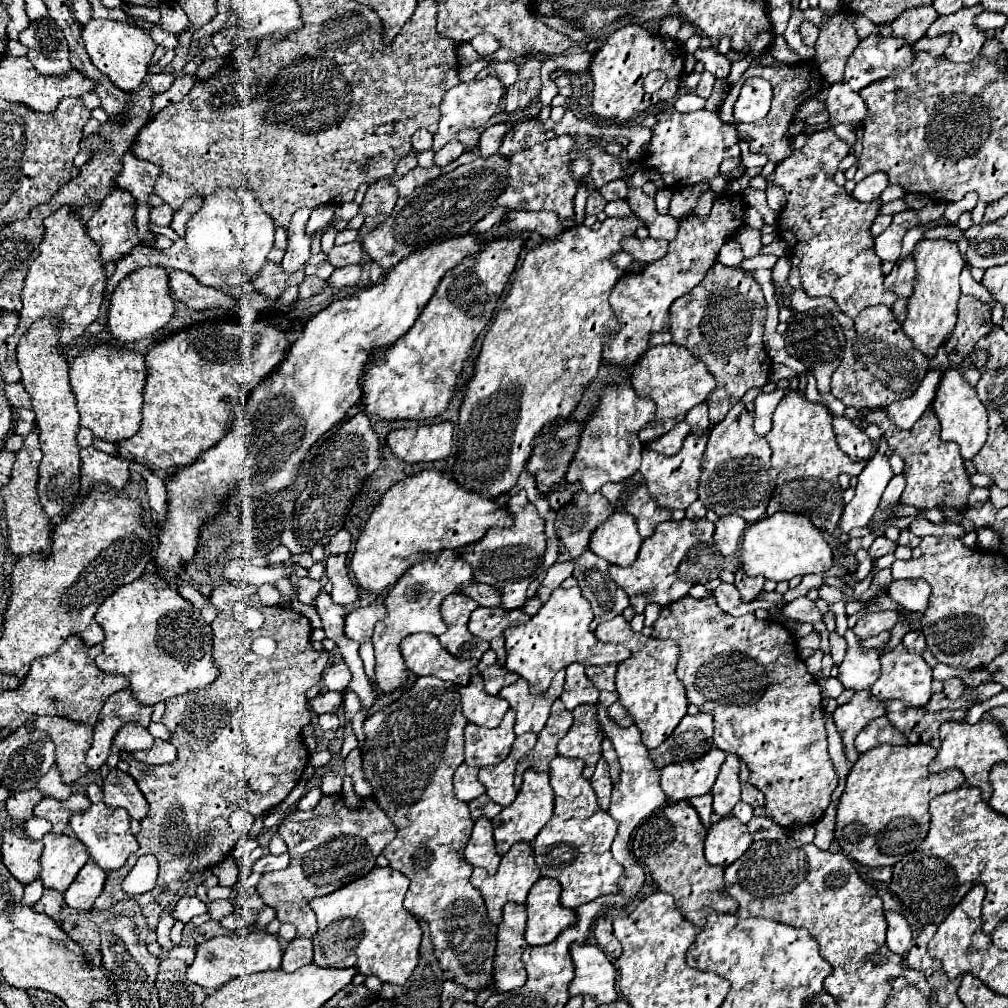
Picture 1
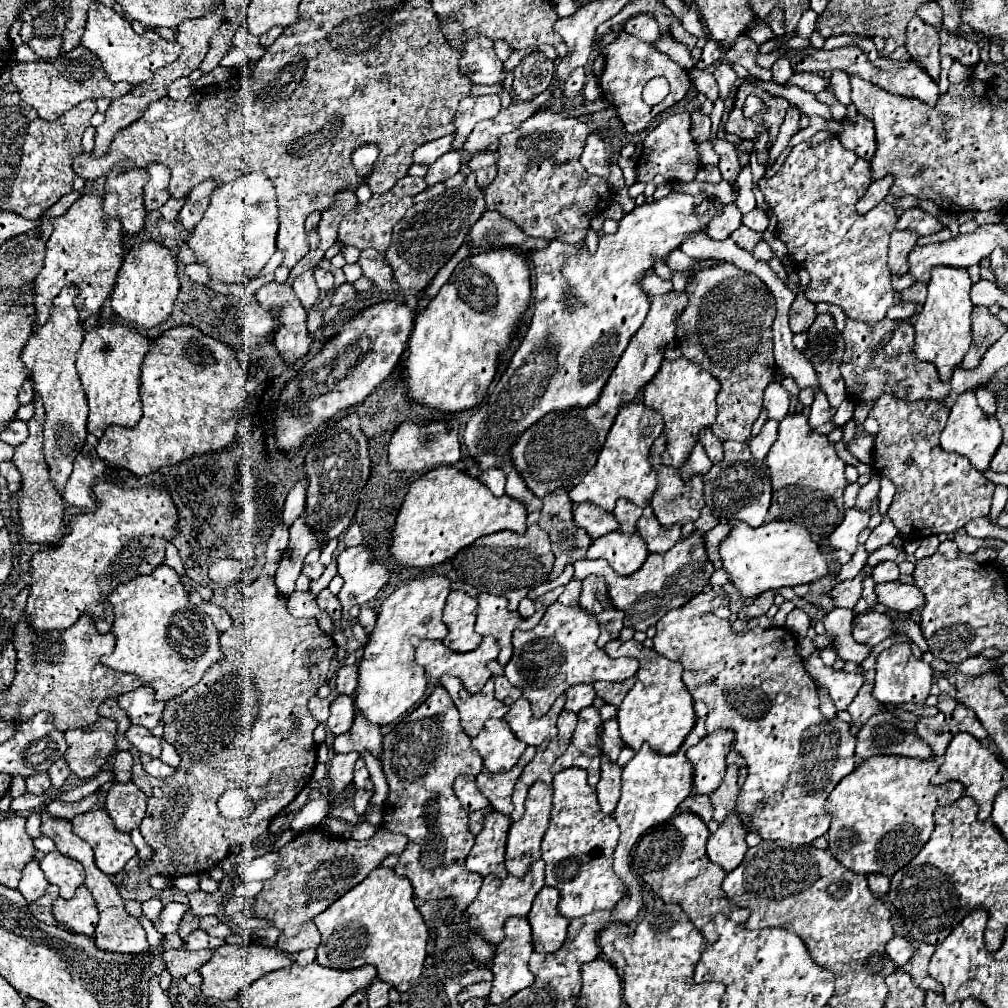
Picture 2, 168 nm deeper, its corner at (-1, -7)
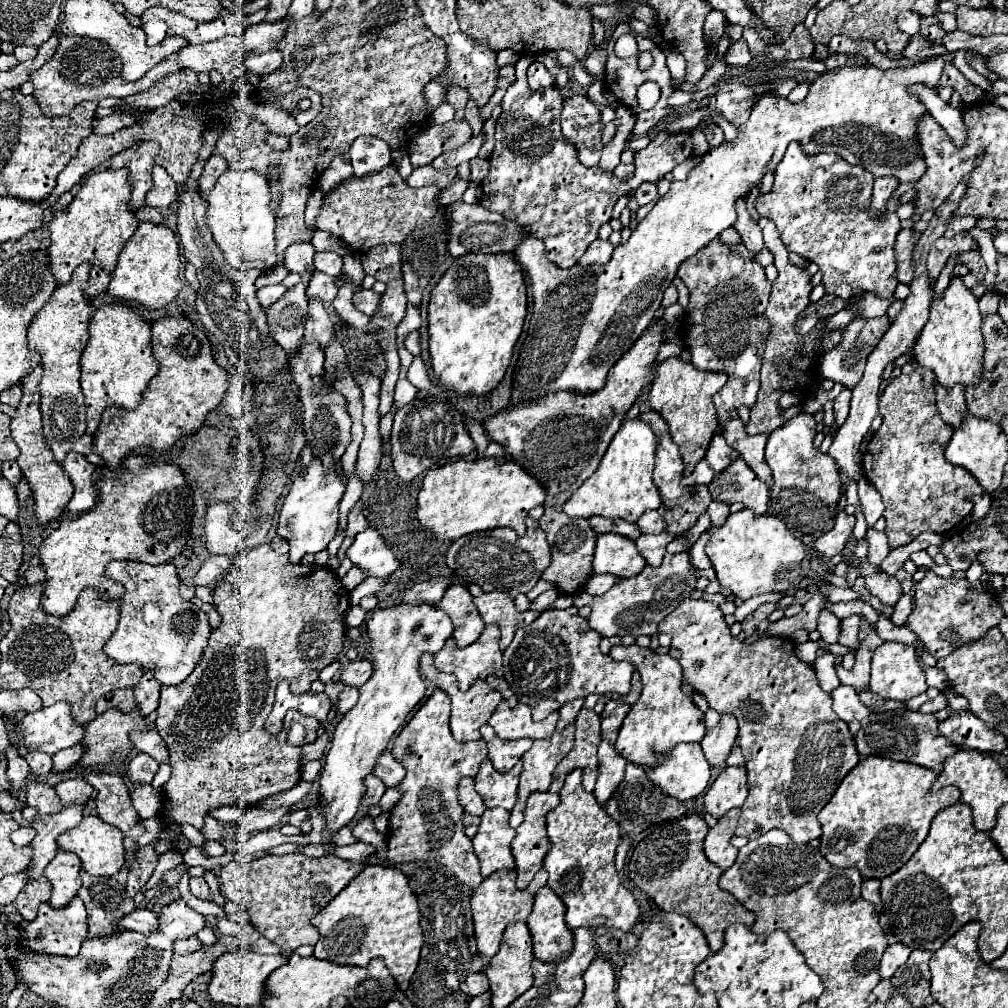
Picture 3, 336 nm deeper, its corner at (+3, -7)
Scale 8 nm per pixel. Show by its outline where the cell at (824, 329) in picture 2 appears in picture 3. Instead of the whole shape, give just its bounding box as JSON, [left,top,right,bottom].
[834,390,852,428]

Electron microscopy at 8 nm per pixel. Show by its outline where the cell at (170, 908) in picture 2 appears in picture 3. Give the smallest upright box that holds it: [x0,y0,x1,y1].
[118,908,158,932]

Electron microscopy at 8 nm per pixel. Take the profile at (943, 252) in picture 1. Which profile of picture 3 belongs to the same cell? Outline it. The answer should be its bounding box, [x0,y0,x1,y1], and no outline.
[914,278,984,390]

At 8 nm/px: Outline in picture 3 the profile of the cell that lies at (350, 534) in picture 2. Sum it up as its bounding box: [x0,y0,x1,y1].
[346,502,368,536]

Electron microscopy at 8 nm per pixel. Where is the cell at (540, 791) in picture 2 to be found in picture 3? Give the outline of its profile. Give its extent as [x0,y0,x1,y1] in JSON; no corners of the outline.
[512,792,560,890]

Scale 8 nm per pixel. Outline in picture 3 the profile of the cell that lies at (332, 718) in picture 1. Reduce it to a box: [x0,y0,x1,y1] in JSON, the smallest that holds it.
[338,686,358,714]

